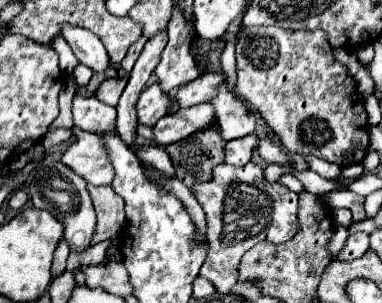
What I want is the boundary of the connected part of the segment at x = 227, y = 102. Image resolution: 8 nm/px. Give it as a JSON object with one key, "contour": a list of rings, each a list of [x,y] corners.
{"contour":[[[225,86],[219,88],[219,96],[215,96],[213,106],[215,106],[217,124],[219,124],[225,140],[231,140],[237,136],[247,136],[247,134],[255,132],[255,126],[257,126],[255,114],[249,110],[241,112],[241,102],[235,100]]]}

